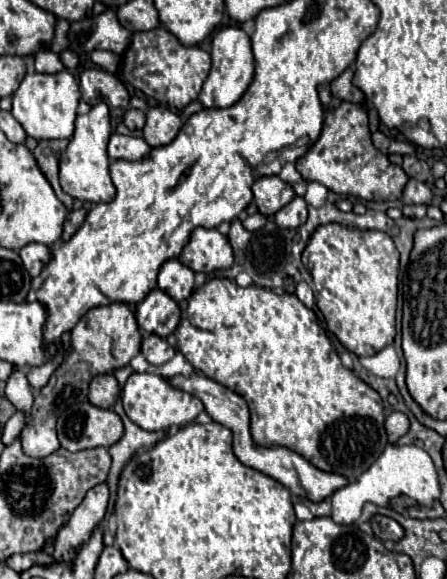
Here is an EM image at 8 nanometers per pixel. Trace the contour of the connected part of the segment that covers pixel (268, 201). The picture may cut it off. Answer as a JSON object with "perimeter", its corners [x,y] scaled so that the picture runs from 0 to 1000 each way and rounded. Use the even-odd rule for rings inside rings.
{"perimeter":[[[606,302],[570,313],[566,337],[579,358],[579,368],[588,368],[593,375],[611,375],[624,361],[633,361],[660,340],[660,330],[651,326],[647,316],[629,313],[620,302]]]}

